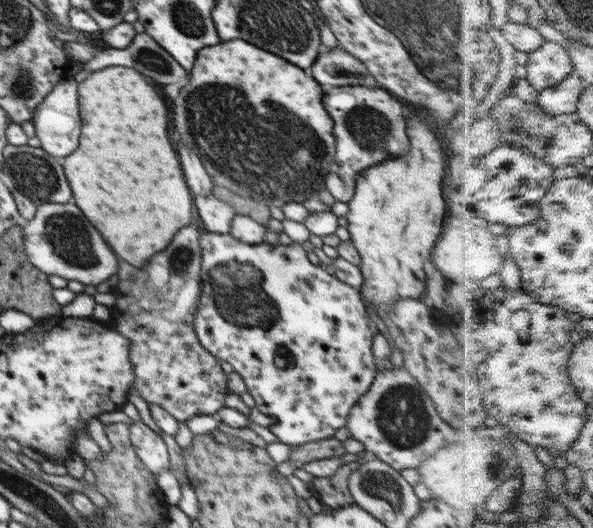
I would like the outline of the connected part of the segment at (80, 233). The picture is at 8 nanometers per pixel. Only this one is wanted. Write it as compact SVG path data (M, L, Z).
M72 203L38 204L34 218L21 227L20 235L28 261L47 276L58 275L68 281L97 286L118 271L119 265L114 253L104 241L96 241L96 229L88 225L80 209Z

